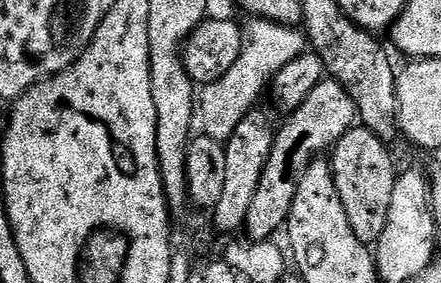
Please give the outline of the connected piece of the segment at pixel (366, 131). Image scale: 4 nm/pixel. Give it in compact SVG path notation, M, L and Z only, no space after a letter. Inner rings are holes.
M370 127L349 129L332 149L334 182L340 195L340 203L344 203L348 223L352 223L352 231L357 237L371 241L370 243L377 242L378 236L384 231L396 180L394 157L374 131Z

